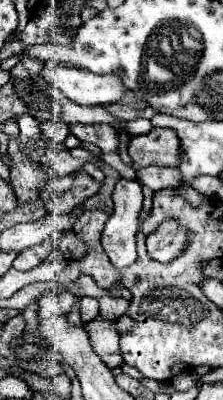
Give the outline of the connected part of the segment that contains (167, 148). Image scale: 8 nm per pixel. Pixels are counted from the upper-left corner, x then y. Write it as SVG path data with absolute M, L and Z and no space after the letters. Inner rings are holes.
M154 127L146 135L130 137L130 157L140 167L176 167L180 155L180 141L174 129Z

